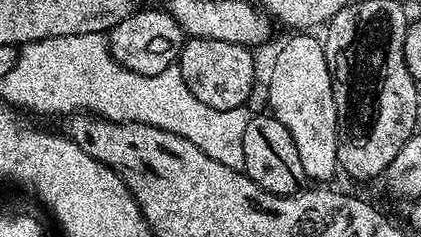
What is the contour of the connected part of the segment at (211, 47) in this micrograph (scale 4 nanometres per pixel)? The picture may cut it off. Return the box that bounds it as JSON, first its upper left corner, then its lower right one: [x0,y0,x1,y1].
[178,37,256,111]

